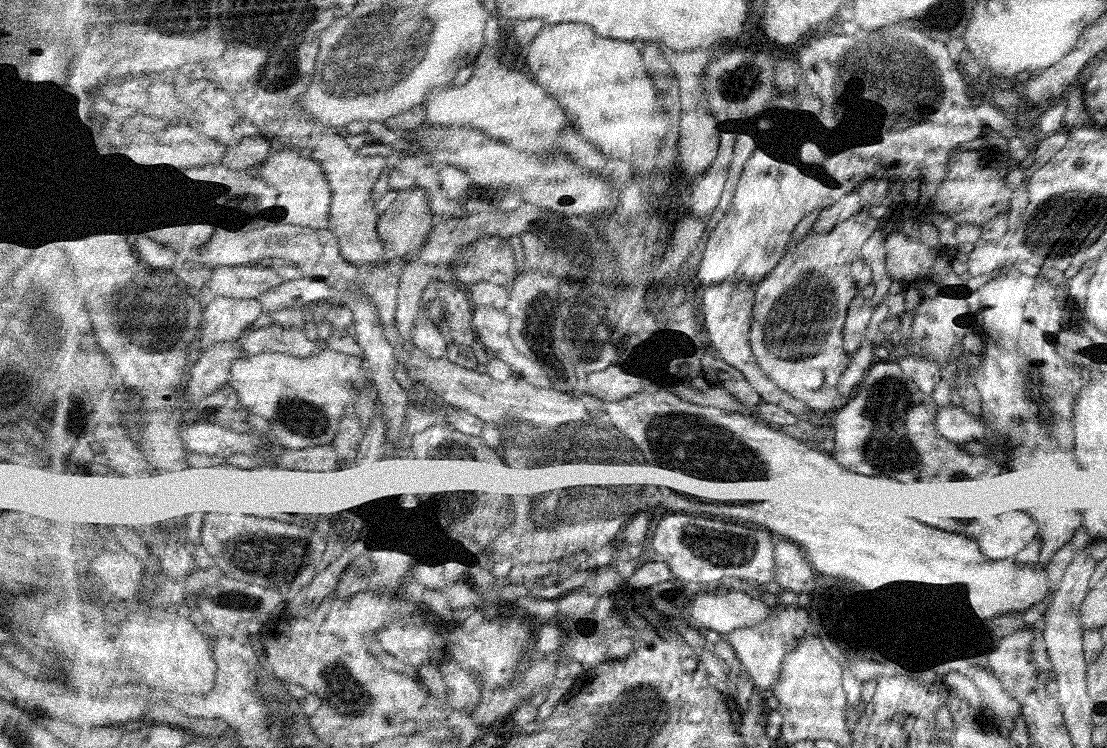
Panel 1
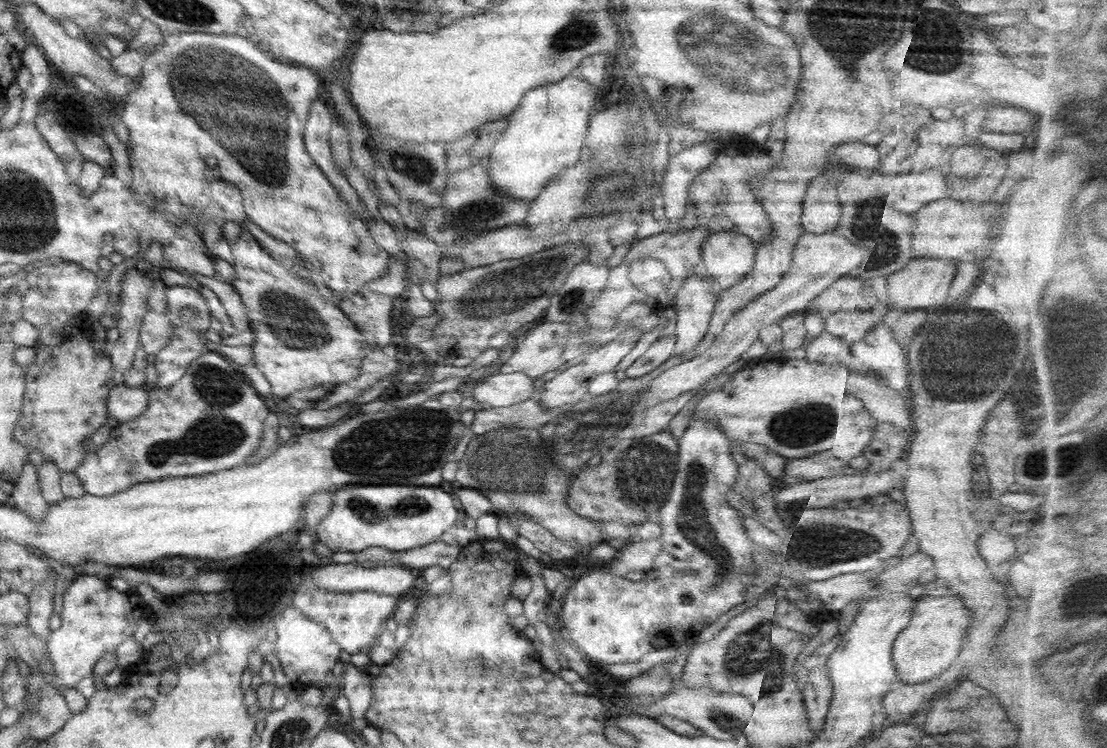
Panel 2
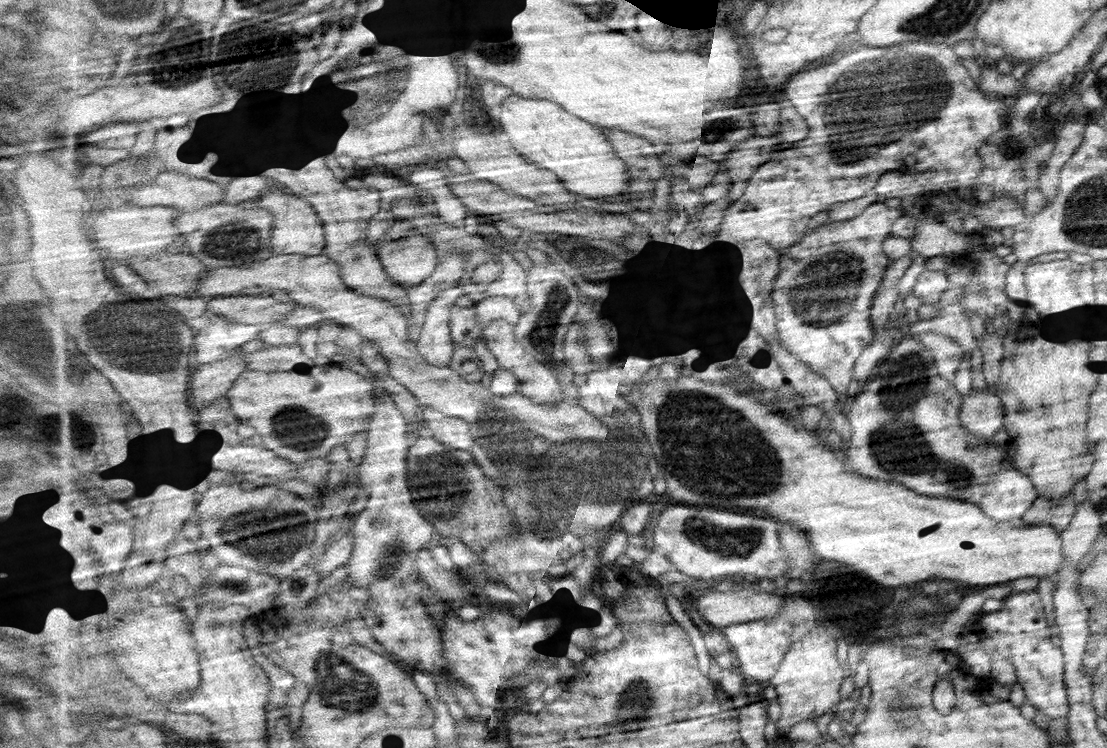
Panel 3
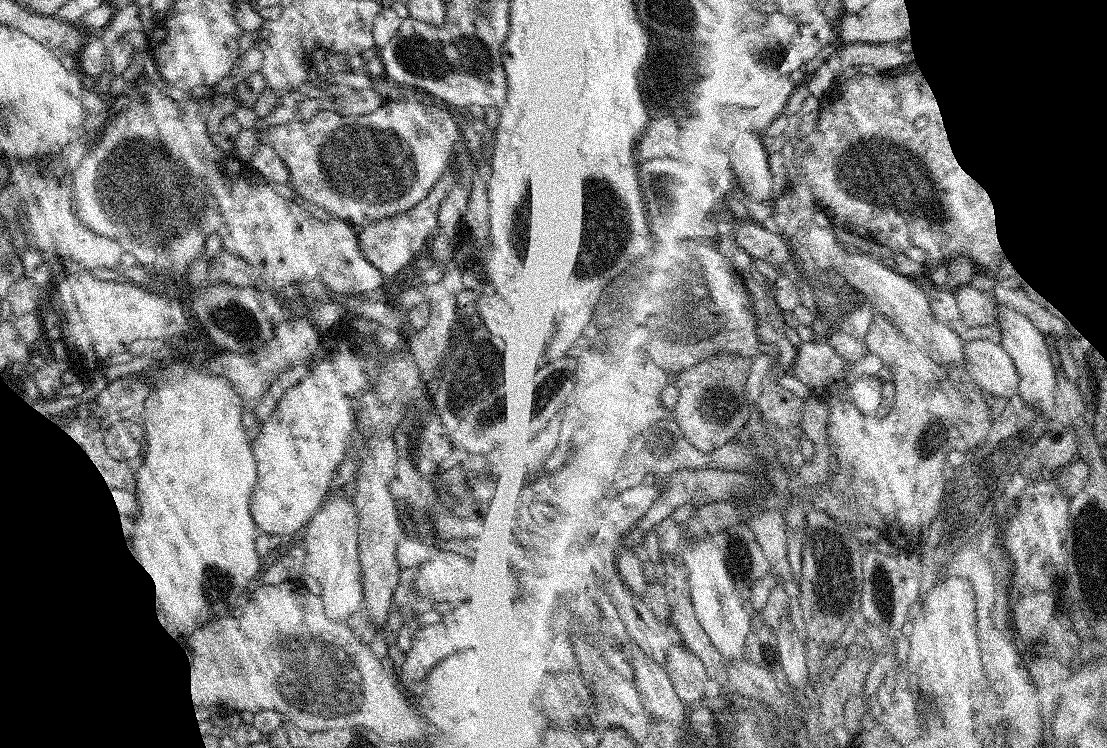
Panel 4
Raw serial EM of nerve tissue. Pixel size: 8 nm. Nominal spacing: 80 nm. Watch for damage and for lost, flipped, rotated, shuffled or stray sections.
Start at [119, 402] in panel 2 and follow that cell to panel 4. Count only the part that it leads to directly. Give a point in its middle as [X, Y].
[425, 3]

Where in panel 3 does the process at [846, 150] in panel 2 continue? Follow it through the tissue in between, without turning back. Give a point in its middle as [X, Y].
[248, 187]

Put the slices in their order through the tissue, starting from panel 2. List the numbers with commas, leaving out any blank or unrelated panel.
2, 3, 1, 4

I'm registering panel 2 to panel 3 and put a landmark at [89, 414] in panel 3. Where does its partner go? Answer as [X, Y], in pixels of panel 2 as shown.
[1025, 446]

